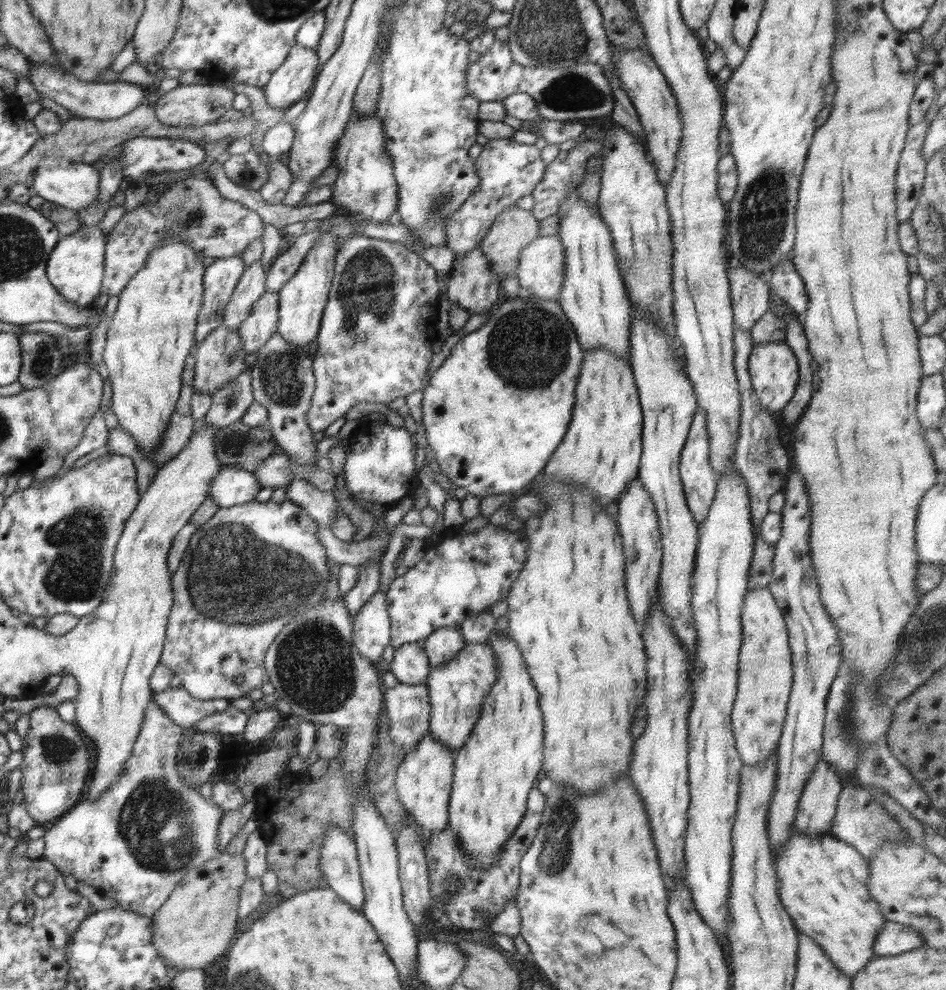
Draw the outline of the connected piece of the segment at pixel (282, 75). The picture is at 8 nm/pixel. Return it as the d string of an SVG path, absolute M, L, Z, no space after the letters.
M295 45L263 87L266 104L287 110L309 95L320 71L317 52Z

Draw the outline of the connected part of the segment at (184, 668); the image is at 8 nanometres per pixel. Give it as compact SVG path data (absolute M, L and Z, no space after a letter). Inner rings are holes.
M254 499L244 504L219 508L209 522L198 527L196 532L192 534L181 563L176 572L171 575L174 600L168 617L163 651L159 662L168 667L168 670L174 676L178 676L182 680L182 688L194 698L200 700L236 699L246 696L250 690L262 688L264 682L269 682L269 674L264 665L266 651L270 644L274 642L276 635L282 631L284 625L288 624L289 620L292 620L288 616L292 616L292 614L296 616L304 609L312 607L312 605L318 605L322 601L332 572L328 566L326 550L324 550L323 544L320 544L320 540L317 538L317 524L309 517L304 509L298 506L296 502L290 502L290 500L284 500L279 504L270 500L259 502ZM236 676L242 676L244 681L236 683L234 681Z

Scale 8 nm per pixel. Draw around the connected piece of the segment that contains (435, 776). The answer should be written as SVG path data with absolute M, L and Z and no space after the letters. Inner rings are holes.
M430 731L416 746L405 753L404 760L396 772L395 787L398 801L405 812L425 831L440 831L446 828L449 817L449 800L452 790L455 753L444 743L436 741Z

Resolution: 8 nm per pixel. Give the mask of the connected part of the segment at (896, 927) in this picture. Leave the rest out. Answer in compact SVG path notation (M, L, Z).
M886 921L876 936L874 955L876 957L892 956L922 946L924 946L923 941L909 927L900 923Z

